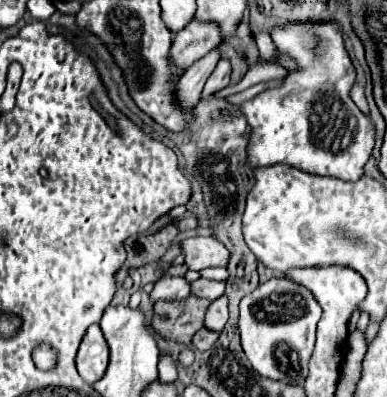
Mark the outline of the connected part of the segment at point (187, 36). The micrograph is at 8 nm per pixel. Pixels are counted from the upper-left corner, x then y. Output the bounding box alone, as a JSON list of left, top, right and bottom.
[170,17,222,69]

